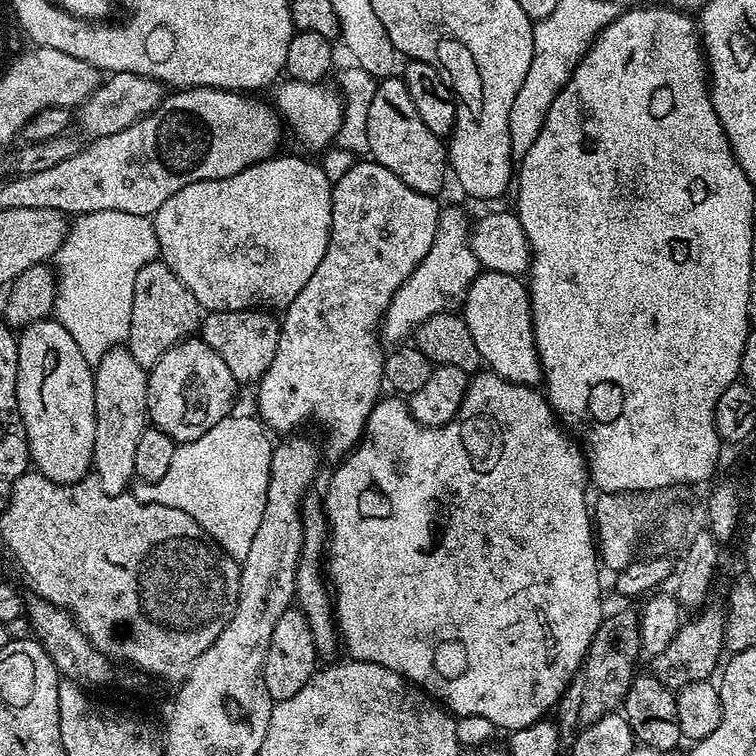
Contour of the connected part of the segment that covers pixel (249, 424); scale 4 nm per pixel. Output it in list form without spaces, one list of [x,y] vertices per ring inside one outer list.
[[[230,414],[222,418],[222,422],[210,426],[202,438],[179,445],[176,449],[176,463],[170,470],[166,470],[166,478],[151,485],[150,500],[154,504],[181,508],[190,514],[190,518],[194,518],[194,522],[198,522],[198,526],[202,526],[212,537],[216,547],[222,549],[231,560],[242,562],[254,542],[254,534],[258,534],[258,526],[266,510],[266,490],[270,482],[274,444],[268,441],[269,433],[255,415],[236,415]]]

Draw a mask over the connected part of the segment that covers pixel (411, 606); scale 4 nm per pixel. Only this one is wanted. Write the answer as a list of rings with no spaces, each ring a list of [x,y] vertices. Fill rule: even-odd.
[[[495,374],[489,375],[488,380],[488,420],[480,416],[472,416],[469,420],[457,419],[451,424],[443,424],[440,428],[423,428],[411,414],[408,413],[408,405],[403,399],[387,400],[381,398],[376,401],[374,410],[368,419],[368,425],[364,428],[364,434],[359,444],[344,457],[343,461],[335,465],[336,473],[328,484],[328,493],[322,496],[322,503],[330,529],[330,539],[326,544],[326,576],[330,581],[331,591],[334,593],[334,615],[339,639],[342,648],[348,651],[347,655],[354,660],[370,662],[382,666],[391,672],[397,672],[410,684],[428,693],[433,700],[439,702],[449,713],[457,717],[477,716],[486,718],[486,722],[492,724],[493,729],[508,728],[509,733],[517,732],[520,728],[529,728],[537,720],[547,717],[548,711],[560,700],[560,695],[568,688],[572,679],[577,679],[581,671],[588,647],[605,619],[604,612],[600,609],[600,580],[596,577],[596,564],[598,566],[598,548],[594,543],[594,520],[590,515],[590,498],[584,491],[590,488],[590,468],[586,463],[585,453],[581,445],[558,423],[556,413],[552,411],[547,399],[535,387],[527,384],[511,384],[509,380],[503,380]]]

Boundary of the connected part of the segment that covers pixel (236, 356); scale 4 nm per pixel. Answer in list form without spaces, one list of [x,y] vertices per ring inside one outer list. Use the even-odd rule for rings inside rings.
[[[245,310],[243,312],[208,312],[200,321],[199,339],[204,341],[226,366],[238,382],[259,382],[262,374],[274,362],[274,350],[278,350],[280,320],[268,310]]]

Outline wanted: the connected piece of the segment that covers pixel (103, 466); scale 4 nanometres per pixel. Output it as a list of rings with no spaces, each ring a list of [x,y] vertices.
[[[127,347],[112,349],[98,360],[94,368],[96,389],[94,390],[94,454],[92,472],[102,486],[102,490],[111,496],[122,496],[129,491],[128,483],[133,483],[134,454],[138,450],[138,438],[142,438],[148,418],[148,372],[134,362]]]

